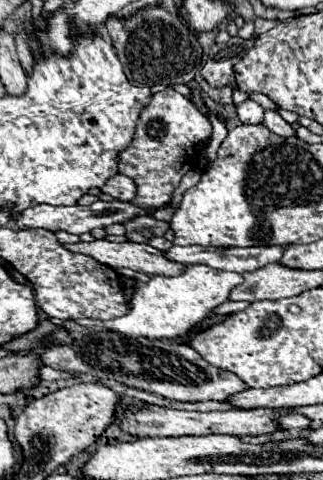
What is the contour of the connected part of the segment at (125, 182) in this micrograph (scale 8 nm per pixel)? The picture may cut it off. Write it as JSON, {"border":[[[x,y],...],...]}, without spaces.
{"border":[[[117,173],[117,175],[113,175],[113,177],[107,179],[107,183],[103,185],[101,191],[107,193],[107,195],[111,195],[113,199],[131,201],[137,195],[137,185],[135,185],[135,181],[131,177]]]}

